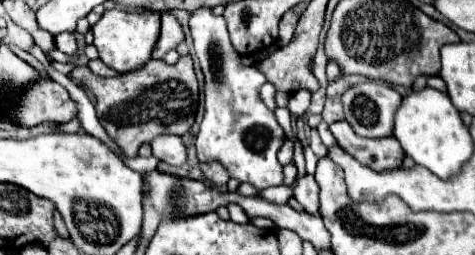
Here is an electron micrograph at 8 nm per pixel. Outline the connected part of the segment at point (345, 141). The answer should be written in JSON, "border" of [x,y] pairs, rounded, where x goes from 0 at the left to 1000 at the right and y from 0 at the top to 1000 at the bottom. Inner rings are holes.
{"border":[[[709,475],[693,506],[709,545],[714,576],[731,584],[731,600],[752,616],[756,639],[777,647],[789,671],[819,671],[844,655],[853,600],[832,537],[811,537],[811,545],[756,537],[731,475]]]}

